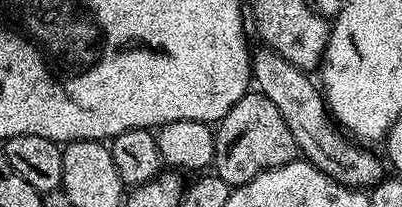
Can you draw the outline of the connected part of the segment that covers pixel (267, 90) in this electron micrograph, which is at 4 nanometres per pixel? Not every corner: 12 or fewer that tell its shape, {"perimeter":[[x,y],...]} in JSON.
{"perimeter":[[260,46],[254,86],[299,155],[347,187],[383,179],[381,159],[340,130],[308,72]]}

